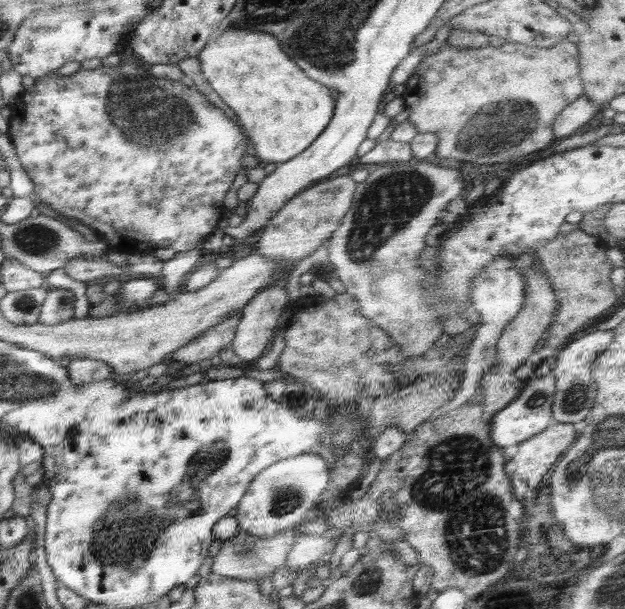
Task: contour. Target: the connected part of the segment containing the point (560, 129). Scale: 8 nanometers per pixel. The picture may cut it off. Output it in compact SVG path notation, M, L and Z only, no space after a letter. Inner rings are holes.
M582 96L575 99L565 107L565 110L555 119L552 129L554 137L561 138L575 133L579 128L583 128L602 108Z

